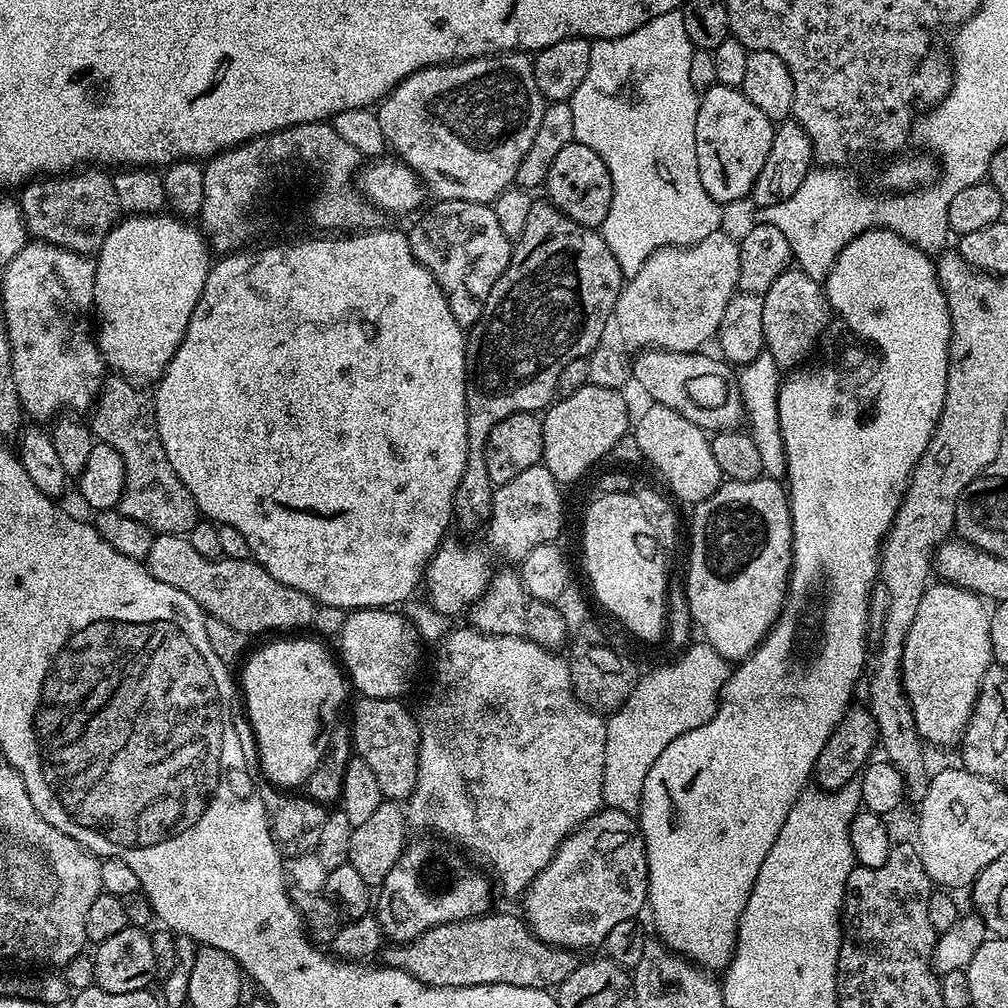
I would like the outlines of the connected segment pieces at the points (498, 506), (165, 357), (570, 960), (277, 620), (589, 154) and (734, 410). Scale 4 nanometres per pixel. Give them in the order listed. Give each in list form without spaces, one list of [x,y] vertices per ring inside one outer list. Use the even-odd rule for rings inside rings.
[[[543,463],[530,466],[530,470],[525,470],[523,474],[518,474],[518,478],[510,478],[510,482],[499,485],[492,494],[492,519],[486,525],[486,533],[492,539],[492,544],[508,560],[519,562],[534,550],[534,546],[542,546],[559,541],[560,531],[564,528],[564,500],[560,497],[561,485],[550,474],[550,470],[545,468]]]
[[[172,214],[129,215],[112,227],[106,242],[100,248],[95,261],[94,294],[95,311],[99,319],[100,316],[104,319],[104,325],[101,328],[99,325],[98,343],[105,365],[113,373],[137,381],[155,381],[168,367],[184,340],[210,267],[210,248],[206,237],[199,227],[191,228],[190,225],[192,224]]]
[[[494,912],[471,920],[439,924],[413,940],[388,946],[392,948],[385,947],[382,952],[386,956],[385,963],[391,968],[401,968],[418,982],[435,988],[505,984],[552,990],[575,970],[578,963],[575,951],[542,943],[519,915]]]
[[[155,535],[146,567],[158,582],[166,582],[166,586],[190,594],[204,613],[226,622],[226,626],[238,630],[245,638],[252,638],[259,632],[288,634],[291,628],[308,628],[318,607],[316,601],[302,594],[302,590],[278,582],[278,578],[271,576],[255,560],[207,560],[184,536]]]
[[[575,142],[562,146],[562,151],[554,157],[554,162],[550,165],[550,174],[546,181],[547,188],[547,199],[574,222],[594,229],[599,229],[603,225],[612,201],[612,179],[608,173],[606,162],[602,162],[602,158],[597,152],[590,150],[590,146]]]
[[[663,348],[640,350],[635,353],[636,361],[634,359],[631,361],[630,376],[652,395],[651,399],[655,403],[665,404],[670,410],[682,414],[682,418],[694,422],[694,426],[703,428],[709,434],[739,429],[745,423],[746,417],[737,377],[723,359],[715,355],[703,356],[704,354],[700,350],[694,352],[666,352]]]

